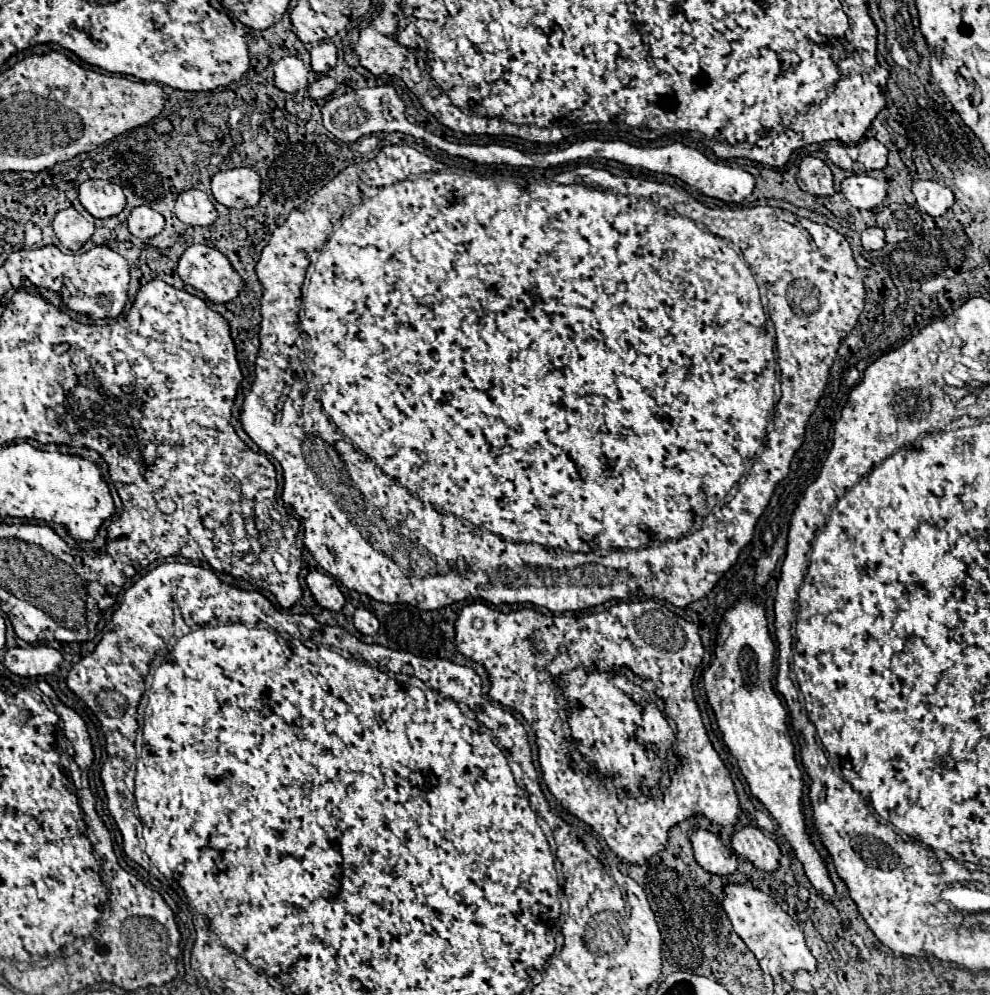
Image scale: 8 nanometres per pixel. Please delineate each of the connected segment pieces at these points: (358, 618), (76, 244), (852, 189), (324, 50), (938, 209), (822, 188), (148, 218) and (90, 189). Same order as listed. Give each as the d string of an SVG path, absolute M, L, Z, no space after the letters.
M359 607L355 611L353 623L355 623L357 631L363 635L375 635L379 631L379 619L371 611L367 611L365 607Z
M75 207L59 211L53 219L53 229L61 245L71 251L79 251L93 235L93 223L83 217Z
M859 173L843 179L841 193L857 209L875 209L883 203L887 195L887 185L885 181L869 177L867 173Z
M317 43L311 49L311 69L315 73L327 73L337 63L337 47L333 43Z
M929 179L913 181L913 195L917 199L917 207L931 217L943 215L953 205L953 193L945 185Z
M803 157L797 173L797 185L805 193L811 193L817 197L835 195L831 169L821 159L815 159L815 157Z
M141 205L137 209L133 209L127 217L127 225L129 225L129 231L131 235L139 237L139 239L147 239L147 237L155 237L161 233L163 229L163 215L149 209L147 205Z
M89 179L79 185L79 201L81 205L97 219L107 219L125 207L125 195L119 185L101 181L101 179Z

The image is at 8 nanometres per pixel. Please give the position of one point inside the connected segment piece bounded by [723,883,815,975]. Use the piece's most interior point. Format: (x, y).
(777, 941)

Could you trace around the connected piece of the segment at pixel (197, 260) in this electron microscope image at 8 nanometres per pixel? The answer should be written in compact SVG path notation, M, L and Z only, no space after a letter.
M189 245L179 259L179 277L193 285L213 303L235 299L243 287L241 277L231 267L229 259L207 245Z

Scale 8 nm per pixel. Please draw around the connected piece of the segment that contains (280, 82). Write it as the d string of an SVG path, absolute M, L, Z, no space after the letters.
M283 57L275 63L275 85L285 93L307 87L307 67L297 57Z

